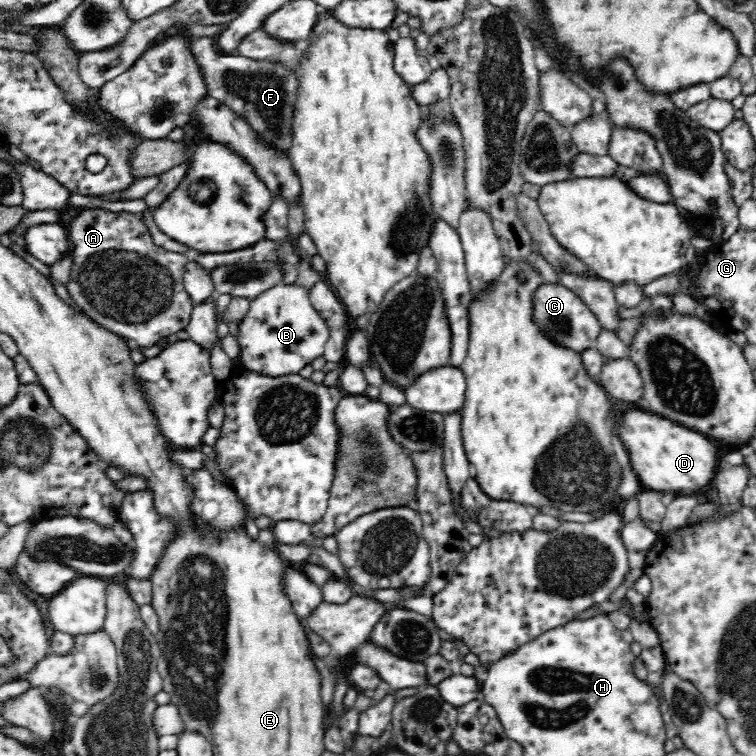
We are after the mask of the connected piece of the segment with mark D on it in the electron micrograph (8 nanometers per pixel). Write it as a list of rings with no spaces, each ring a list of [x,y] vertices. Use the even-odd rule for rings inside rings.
[[[642,410],[626,412],[626,416],[622,418],[620,436],[622,442],[626,442],[630,462],[638,478],[652,490],[664,494],[696,494],[712,482],[719,468],[718,450],[708,438],[656,414],[648,414]]]

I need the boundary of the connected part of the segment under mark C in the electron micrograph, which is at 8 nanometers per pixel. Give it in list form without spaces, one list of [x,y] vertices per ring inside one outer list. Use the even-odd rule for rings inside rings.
[[[540,283],[533,294],[532,320],[554,344],[576,353],[596,348],[602,325],[589,306],[569,288],[557,283]]]

